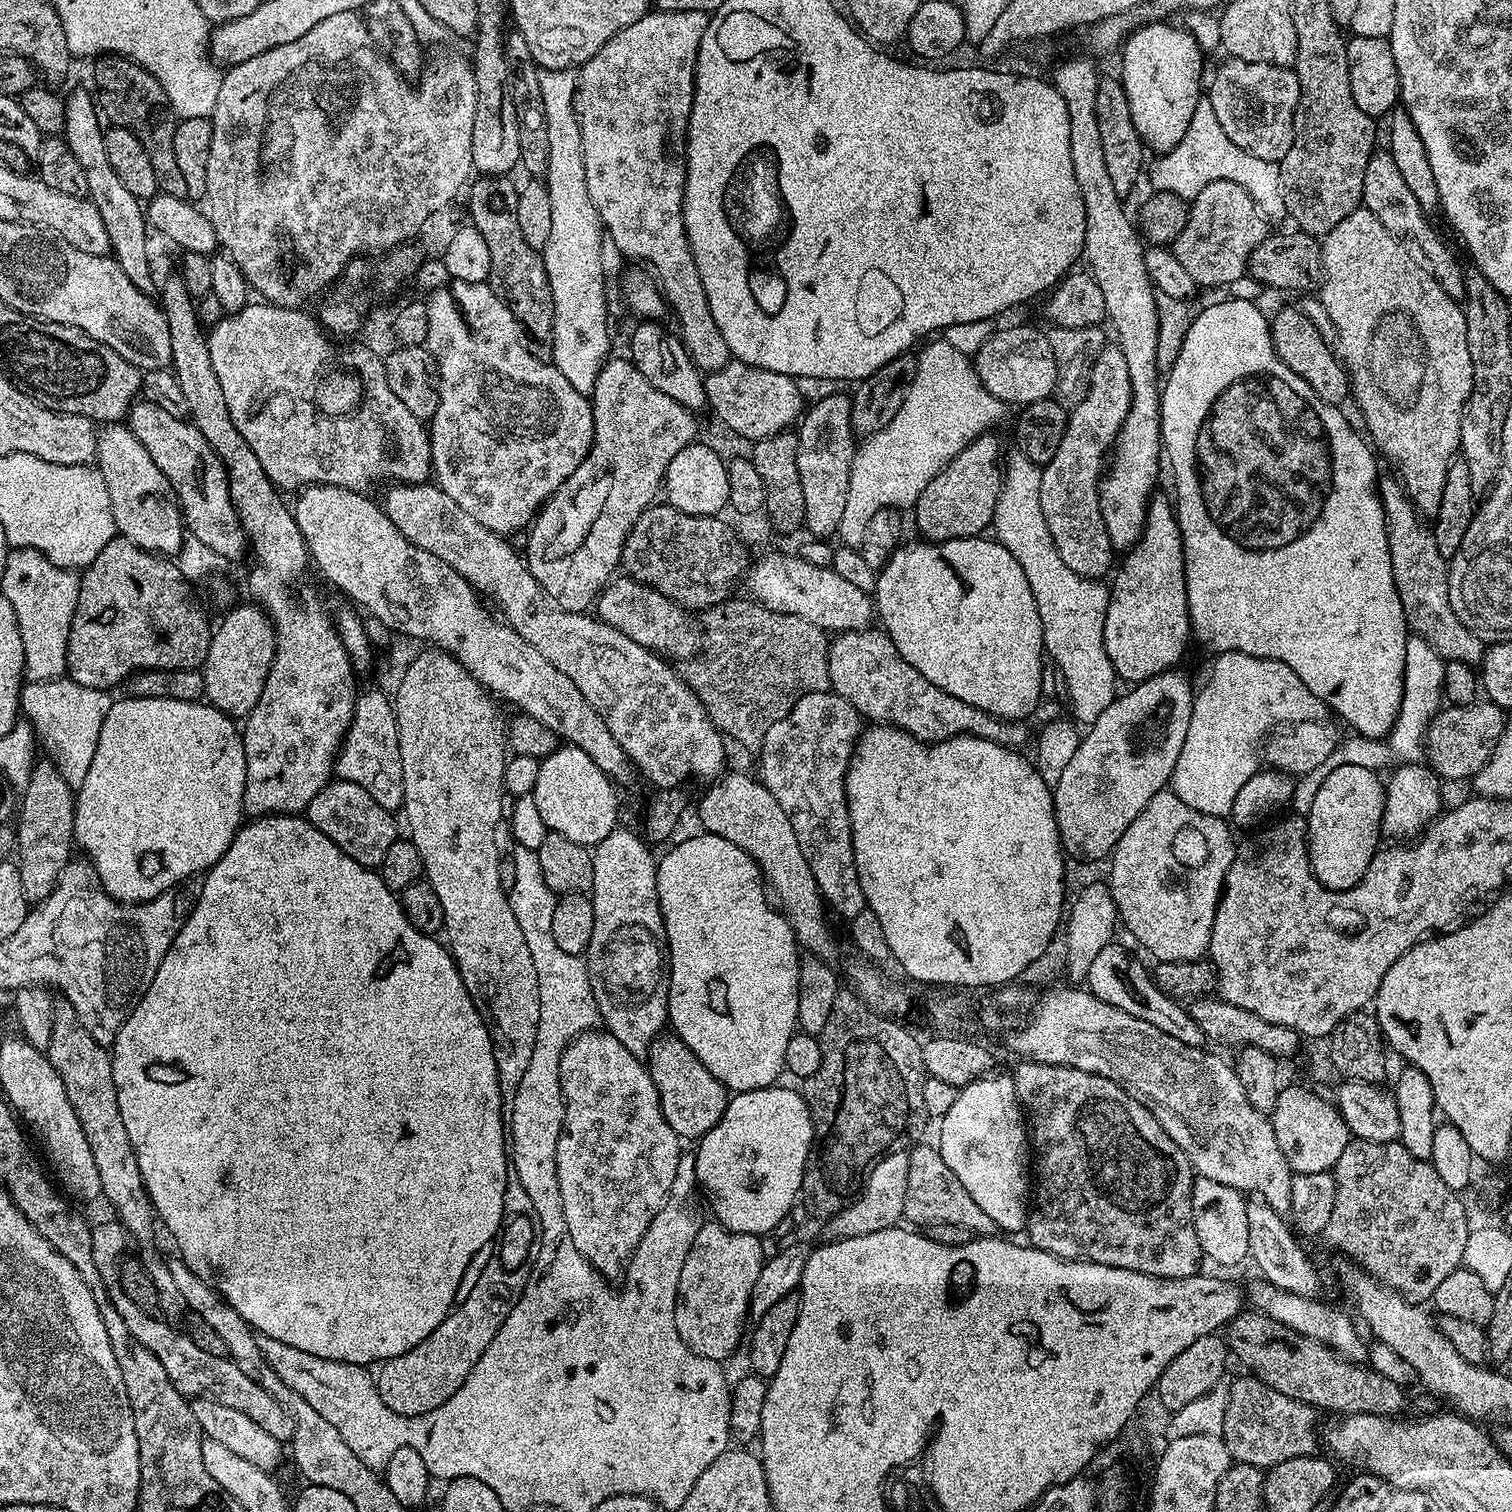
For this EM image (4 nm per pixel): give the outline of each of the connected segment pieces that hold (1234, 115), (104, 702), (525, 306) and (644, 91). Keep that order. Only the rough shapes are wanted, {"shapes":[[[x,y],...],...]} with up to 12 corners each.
{"shapes":[[[1228,56],[1206,99],[1226,138],[1279,162],[1294,142],[1292,68]],[[28,682],[23,715],[73,790],[101,751],[113,697]],[[481,175],[471,227],[490,249],[486,283],[531,339],[551,341],[544,257],[522,238],[517,185]],[[649,11],[579,65],[607,239],[704,374],[733,359],[684,221],[709,19]]]}

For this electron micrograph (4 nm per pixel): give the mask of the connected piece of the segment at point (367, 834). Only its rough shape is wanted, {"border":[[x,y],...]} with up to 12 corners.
{"border":[[330,782],[306,809],[354,862],[379,869],[393,813],[362,786]]}

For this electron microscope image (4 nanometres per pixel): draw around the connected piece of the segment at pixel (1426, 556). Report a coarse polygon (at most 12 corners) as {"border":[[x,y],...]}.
{"border":[[1395,475],[1379,477],[1409,629],[1444,661],[1486,645],[1450,606],[1449,561]]}

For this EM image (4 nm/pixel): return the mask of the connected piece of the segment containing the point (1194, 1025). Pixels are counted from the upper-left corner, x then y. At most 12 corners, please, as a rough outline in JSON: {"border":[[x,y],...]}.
{"border":[[1106,945],[1084,979],[1100,1001],[1191,1048],[1202,1026],[1149,969]]}

